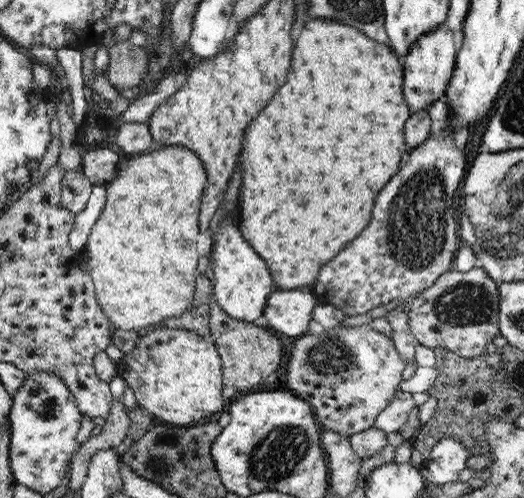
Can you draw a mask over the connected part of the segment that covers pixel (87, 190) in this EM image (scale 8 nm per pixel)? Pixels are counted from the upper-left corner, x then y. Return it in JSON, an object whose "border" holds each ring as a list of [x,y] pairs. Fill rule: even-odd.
{"border":[[[82,169],[65,170],[60,182],[60,203],[72,213],[80,213],[86,208],[94,186]]]}

